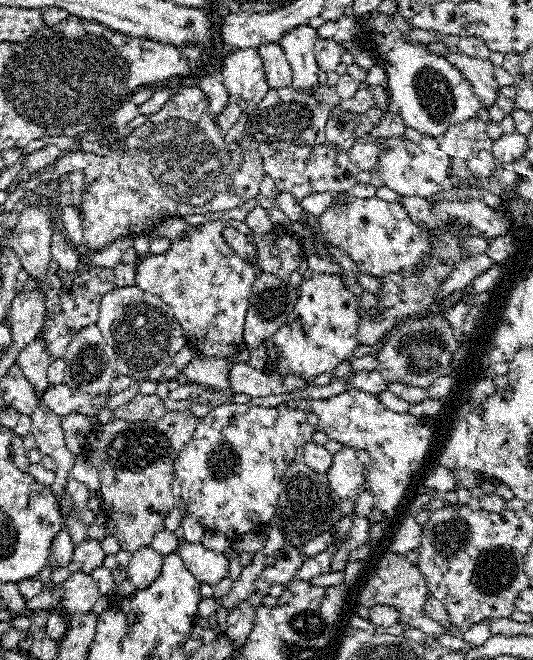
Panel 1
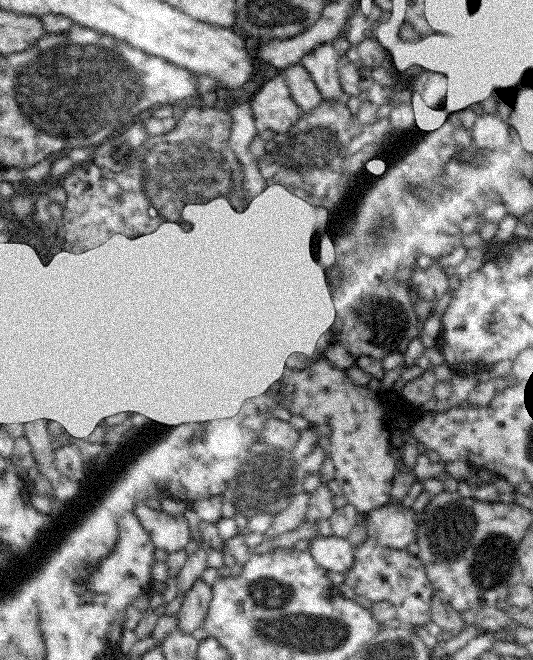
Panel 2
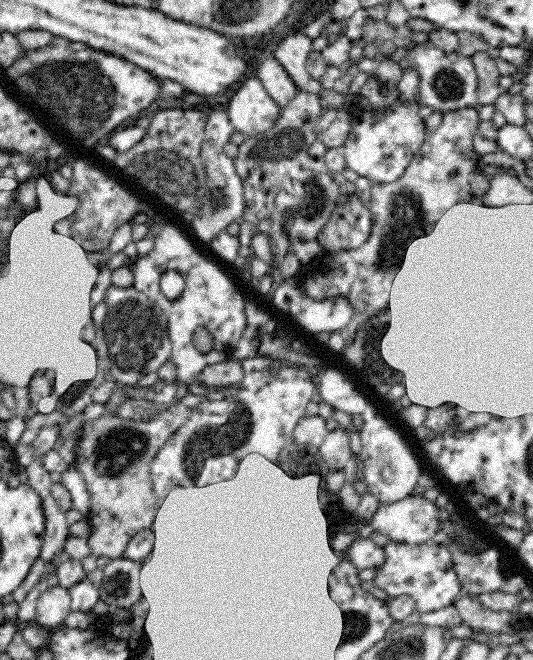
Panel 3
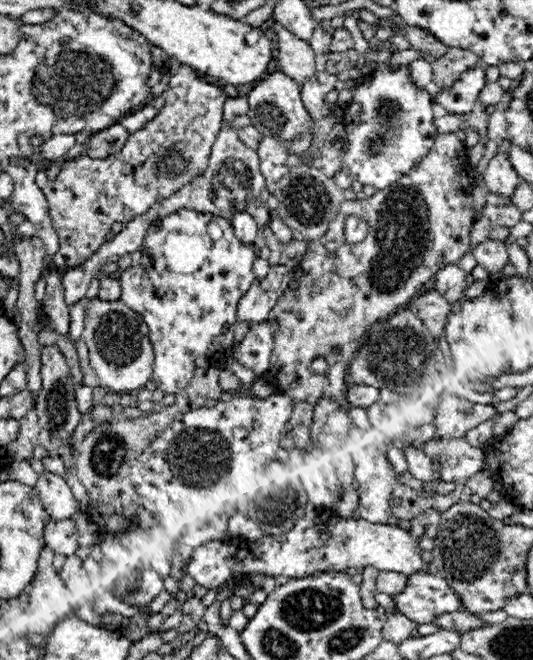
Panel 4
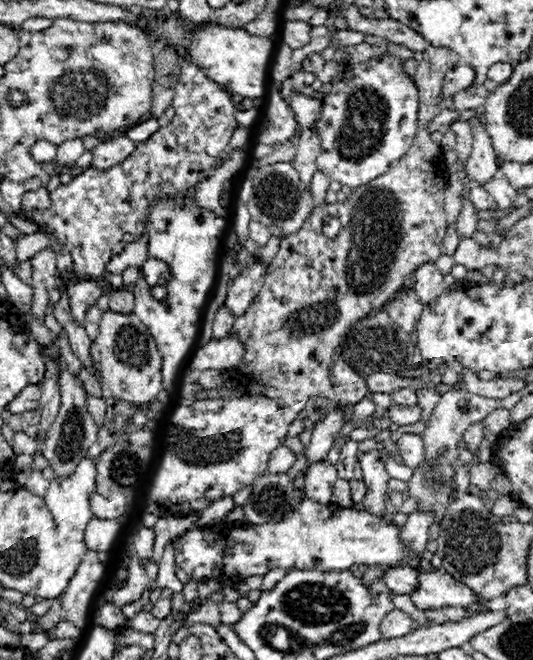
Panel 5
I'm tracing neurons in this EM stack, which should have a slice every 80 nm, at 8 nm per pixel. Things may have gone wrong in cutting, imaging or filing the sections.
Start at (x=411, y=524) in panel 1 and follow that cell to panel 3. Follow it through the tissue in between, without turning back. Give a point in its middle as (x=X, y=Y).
(x=414, y=520)

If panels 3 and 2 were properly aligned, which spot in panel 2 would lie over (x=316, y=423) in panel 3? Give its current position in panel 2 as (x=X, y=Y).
(x=284, y=432)

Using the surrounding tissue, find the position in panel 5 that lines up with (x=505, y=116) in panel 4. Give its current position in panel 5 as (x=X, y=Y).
(x=488, y=117)

